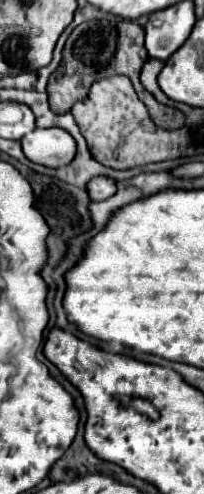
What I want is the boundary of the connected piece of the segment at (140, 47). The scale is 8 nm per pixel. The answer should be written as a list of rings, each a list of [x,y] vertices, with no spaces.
[[[103,18],[103,20],[91,22],[91,24],[83,22],[83,24],[75,26],[71,36],[65,42],[61,64],[51,74],[49,84],[47,84],[51,110],[55,114],[65,114],[71,110],[71,106],[75,102],[79,102],[87,96],[93,82],[97,82],[101,78],[115,76],[115,74],[125,74],[131,78],[139,100],[149,108],[149,116],[159,128],[165,128],[165,130],[181,128],[185,122],[183,114],[171,106],[159,104],[139,82],[139,72],[141,72],[143,64],[147,62],[147,50],[145,50],[143,38],[145,38],[143,28],[131,20],[107,20],[107,18]]]

